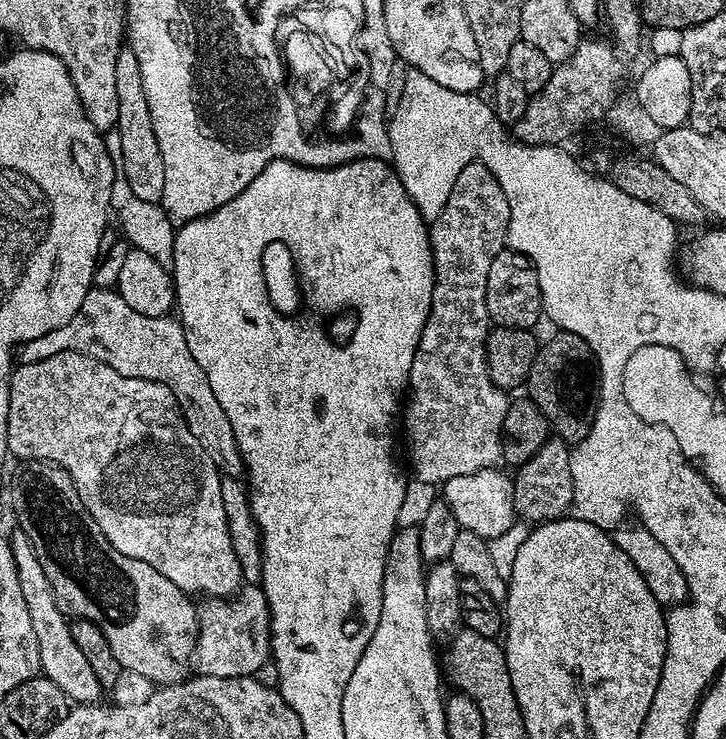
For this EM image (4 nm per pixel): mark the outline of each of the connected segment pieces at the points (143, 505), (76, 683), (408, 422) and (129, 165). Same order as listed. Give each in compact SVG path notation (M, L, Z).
M63 352L54 354L54 358L42 358L42 362L20 364L13 371L10 382L8 450L13 457L17 456L17 461L48 460L66 470L66 474L74 478L74 486L78 490L78 498L82 498L82 506L86 506L90 518L98 522L102 534L106 534L114 550L142 562L150 562L150 566L154 566L158 574L166 574L166 578L170 578L174 586L189 594L205 592L203 595L208 598L231 598L240 591L244 575L238 566L234 542L228 533L226 509L222 507L222 473L216 467L211 454L202 446L202 442L198 442L198 438L190 434L190 426L178 406L176 395L165 384L123 376L118 374L118 370L106 366L106 362L98 362L98 358L90 358L81 352Z
M19 543L12 544L12 557L18 570L18 582L22 586L22 598L26 598L26 610L30 610L34 634L38 634L41 673L47 676L50 682L54 682L54 686L58 686L58 690L62 690L73 705L97 703L102 695L100 683L98 678L94 678L94 670L90 670L82 650L78 650L74 643L72 625L54 598L50 578L46 578L46 570L42 570L42 562L38 562L31 544Z
M473 162L454 178L454 186L450 190L450 198L442 206L438 218L431 221L428 237L432 243L432 257L434 258L434 294L430 314L426 318L426 326L422 330L422 338L418 342L418 350L414 354L414 362L410 366L408 375L408 386L406 389L406 403L402 408L402 424L404 420L404 436L408 439L408 456L412 459L412 472L424 484L436 484L443 486L450 478L458 478L462 474L474 474L483 468L495 468L501 463L500 455L500 433L504 430L504 419L506 410L510 403L507 391L498 386L488 373L488 359L486 358L485 342L488 341L490 321L486 310L486 278L490 278L490 262L505 248L508 242L508 227L510 226L510 202L506 202L506 194L502 194L502 186L498 186L498 175L496 172L486 170L486 166L479 162Z
M121 47L118 62L114 66L114 75L114 90L118 98L118 122L114 135L122 142L122 154L118 157L119 167L122 169L124 180L130 182L130 190L134 190L138 198L146 202L159 202L162 198L162 186L166 182L162 150L158 150L158 138L154 138L154 122L150 122L150 105L146 103L146 90L142 90L142 70L138 67L138 58L134 58L132 47Z

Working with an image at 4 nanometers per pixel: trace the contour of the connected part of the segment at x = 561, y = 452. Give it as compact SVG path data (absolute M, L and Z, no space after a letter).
M550 438L525 464L515 469L512 485L512 506L521 521L535 526L548 520L561 519L571 509L574 482L570 474L572 452L559 438Z

